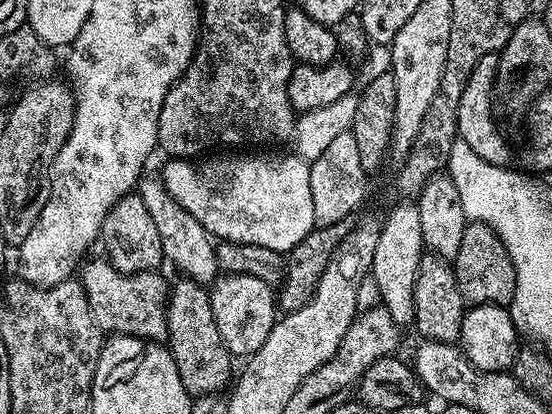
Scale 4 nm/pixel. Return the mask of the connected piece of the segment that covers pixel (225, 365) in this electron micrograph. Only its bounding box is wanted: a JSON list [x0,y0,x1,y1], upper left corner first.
[165,276,235,396]

